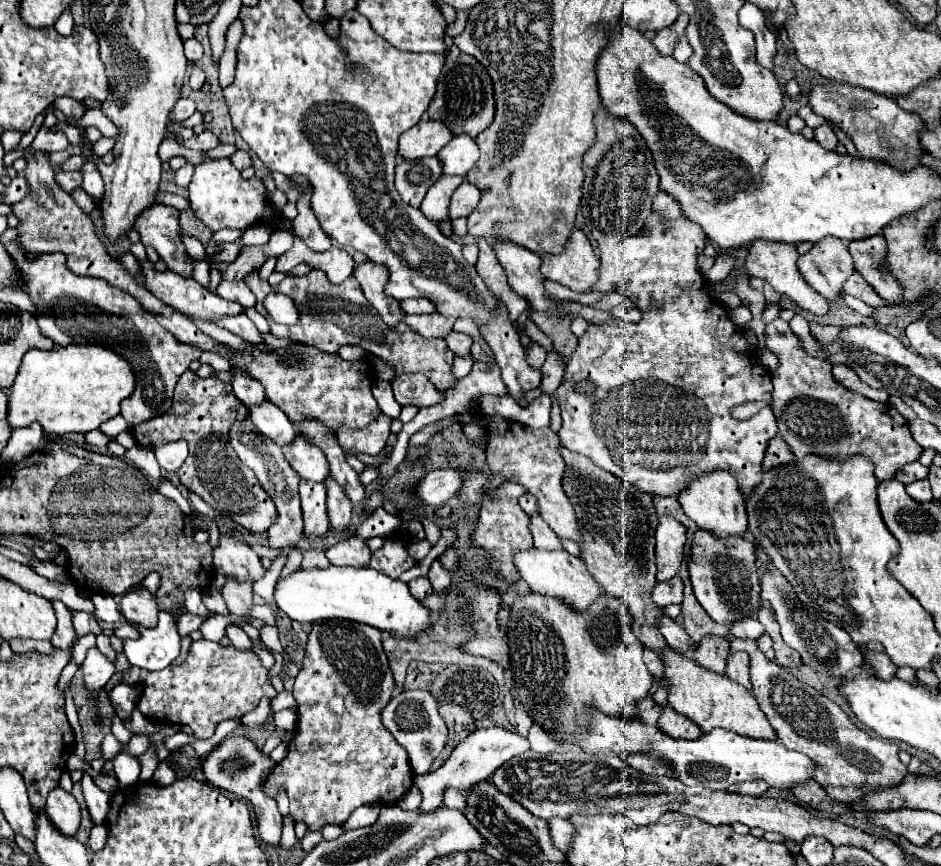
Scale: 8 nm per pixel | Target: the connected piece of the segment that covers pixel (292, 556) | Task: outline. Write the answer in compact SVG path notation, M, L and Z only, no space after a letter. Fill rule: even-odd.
M298 547L292 548L288 554L287 564L285 565L285 568L283 568L283 572L281 572L281 578L298 570L302 559L302 550Z

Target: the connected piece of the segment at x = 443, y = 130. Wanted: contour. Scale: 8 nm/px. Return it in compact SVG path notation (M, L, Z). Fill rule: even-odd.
M421 120L399 138L399 152L403 158L415 160L425 156L437 156L439 150L453 138L451 130L439 120Z

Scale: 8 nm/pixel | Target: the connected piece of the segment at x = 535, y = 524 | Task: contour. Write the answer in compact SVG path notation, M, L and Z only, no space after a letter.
M539 514L529 516L531 518L531 534L533 534L533 542L537 548L545 548L545 550L559 550L561 542L557 538L557 534L543 522L543 518Z

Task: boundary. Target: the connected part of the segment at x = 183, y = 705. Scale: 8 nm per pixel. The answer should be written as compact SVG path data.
M193 640L189 656L179 666L167 666L159 672L131 668L123 674L123 682L143 682L141 714L151 720L177 720L193 730L195 738L205 740L213 736L217 725L227 718L241 718L251 712L263 696L275 698L275 688L267 678L269 670L261 664L253 650L237 650L235 646L221 646L211 640Z

